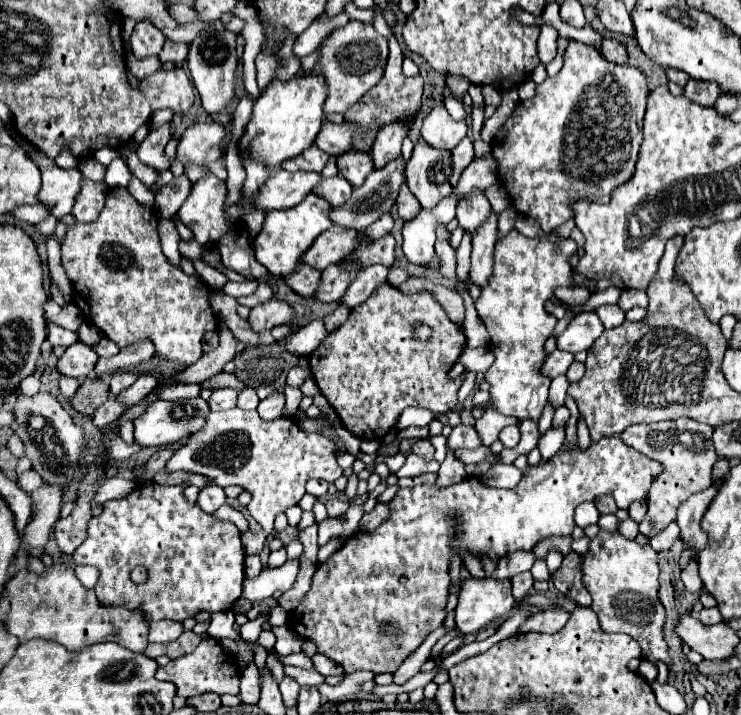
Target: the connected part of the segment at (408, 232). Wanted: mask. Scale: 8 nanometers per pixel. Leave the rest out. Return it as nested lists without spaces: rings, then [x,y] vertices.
[[[448,196],[437,206],[428,211],[421,210],[419,216],[407,222],[402,228],[402,250],[407,260],[415,266],[425,266],[435,258],[433,244],[435,244],[435,226],[447,224],[456,217],[457,202]]]

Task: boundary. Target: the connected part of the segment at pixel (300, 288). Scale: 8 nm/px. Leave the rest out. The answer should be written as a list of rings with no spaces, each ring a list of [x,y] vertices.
[[[303,264],[303,268],[299,268],[299,272],[295,272],[295,276],[287,276],[287,284],[301,296],[313,296],[321,284],[321,270]]]

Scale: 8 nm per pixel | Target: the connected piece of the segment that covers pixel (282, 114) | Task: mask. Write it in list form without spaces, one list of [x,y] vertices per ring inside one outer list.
[[[309,72],[309,74],[295,74],[291,80],[271,80],[271,84],[263,90],[263,94],[253,104],[251,122],[245,128],[245,134],[239,142],[241,154],[243,154],[243,148],[251,148],[251,152],[255,152],[255,156],[259,156],[259,160],[263,158],[263,160],[267,160],[267,164],[279,166],[283,160],[307,150],[309,146],[315,144],[315,138],[323,126],[325,100],[327,100],[327,84],[325,84],[323,74]]]

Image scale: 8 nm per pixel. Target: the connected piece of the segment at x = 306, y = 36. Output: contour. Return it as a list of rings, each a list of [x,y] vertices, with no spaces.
[[[345,12],[337,14],[335,18],[323,18],[323,16],[319,16],[303,34],[299,34],[299,38],[297,38],[295,46],[293,46],[295,56],[297,58],[309,56],[331,30],[341,28],[343,24],[347,24],[347,20],[349,20],[349,16]]]

